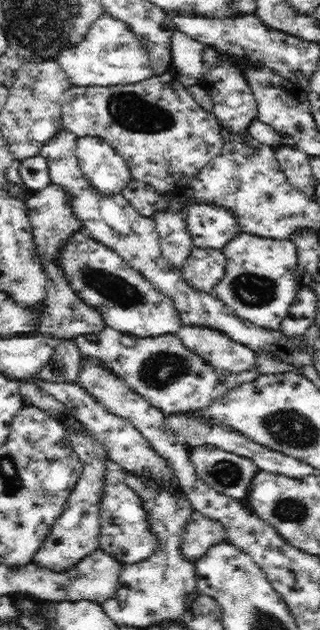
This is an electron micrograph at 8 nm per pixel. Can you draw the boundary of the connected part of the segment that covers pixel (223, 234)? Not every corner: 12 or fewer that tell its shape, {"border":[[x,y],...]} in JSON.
{"border":[[191,203],[197,249],[223,249],[238,234],[227,208]]}

